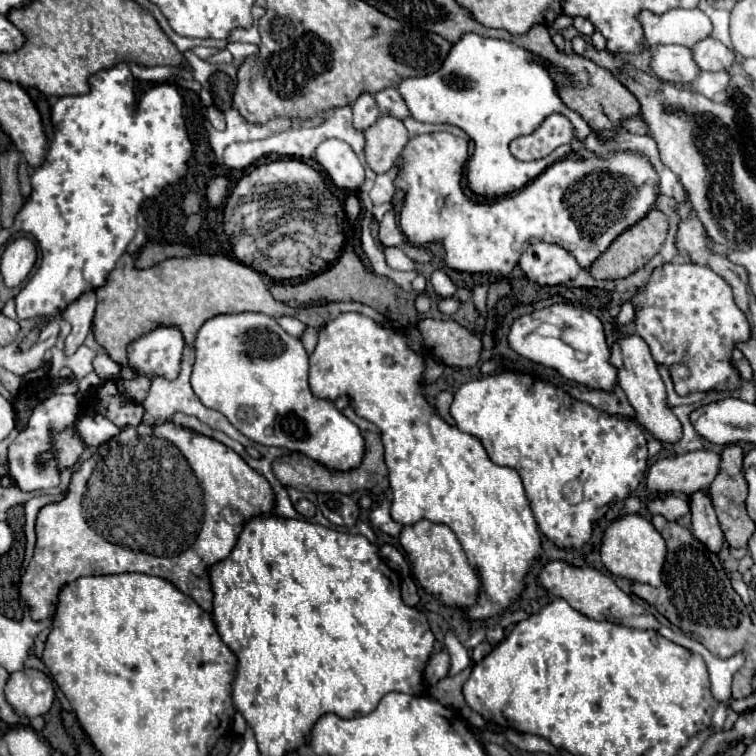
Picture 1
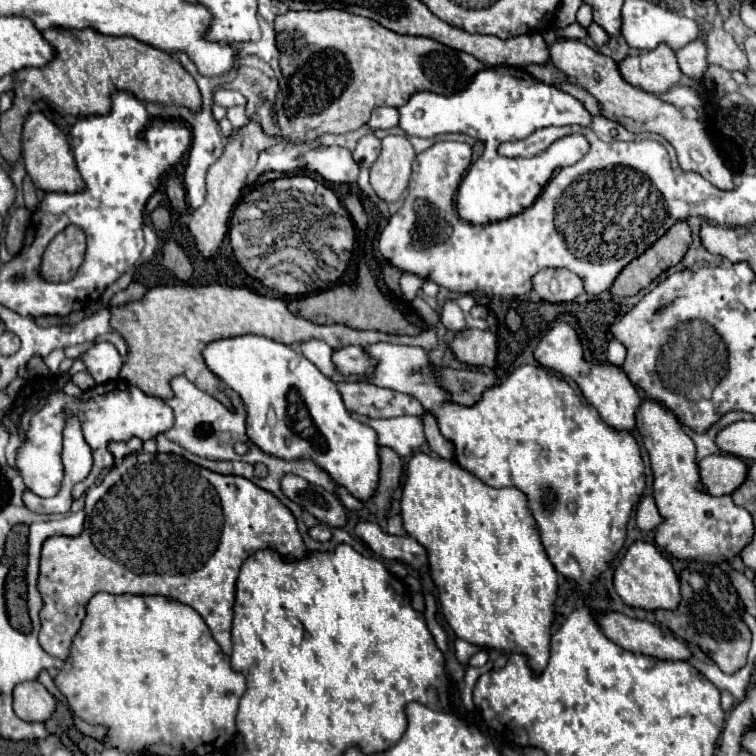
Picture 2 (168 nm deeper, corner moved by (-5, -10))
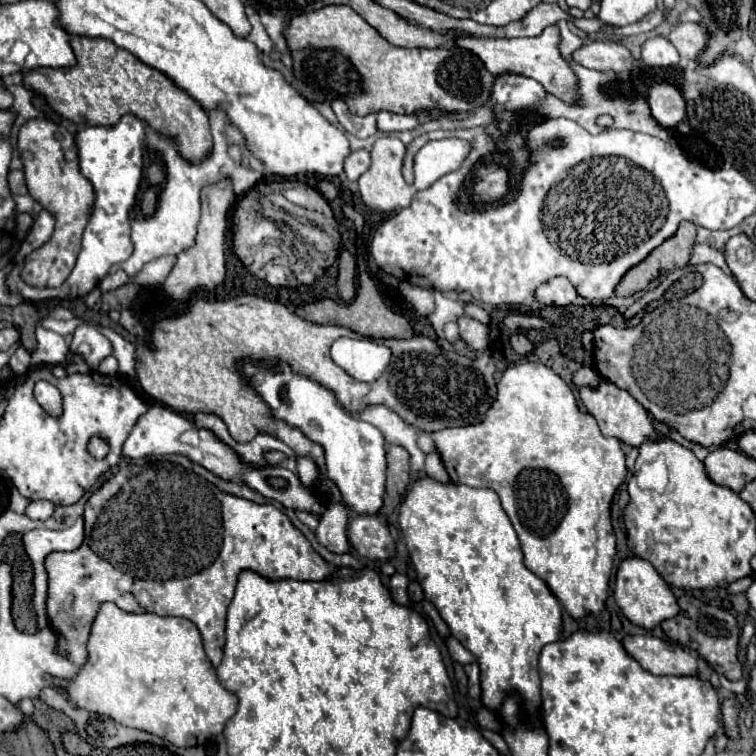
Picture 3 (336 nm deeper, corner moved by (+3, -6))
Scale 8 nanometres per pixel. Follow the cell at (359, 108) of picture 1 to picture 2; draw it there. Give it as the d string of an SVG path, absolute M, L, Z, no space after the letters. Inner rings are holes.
M369 132L367 136L363 136L357 142L357 148L353 152L353 160L359 164L359 168L371 168L373 162L377 160L381 152L381 140L375 138L373 132Z

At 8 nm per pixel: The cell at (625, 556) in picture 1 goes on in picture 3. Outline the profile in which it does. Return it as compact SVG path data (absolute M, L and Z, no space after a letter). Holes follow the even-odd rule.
M629 556L625 558L615 576L615 588L613 588L613 598L623 610L623 614L633 622L643 628L653 628L661 624L667 618L673 618L679 612L677 598L671 592L671 586L659 576L659 572L653 568L649 560L643 560L639 556Z

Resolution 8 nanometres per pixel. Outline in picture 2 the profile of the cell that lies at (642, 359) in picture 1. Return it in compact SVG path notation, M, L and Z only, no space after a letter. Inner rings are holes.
M645 400L639 410L637 410L637 430L643 436L643 444L647 448L649 460L651 460L651 470L653 470L653 498L659 508L659 514L663 516L665 522L661 522L655 528L655 544L669 556L685 562L709 562L713 566L719 566L721 562L731 562L735 556L741 554L741 550L753 540L753 518L751 514L737 506L731 496L711 496L701 482L699 466L695 460L695 444L693 440L683 432L681 424L677 418L659 406L653 400Z

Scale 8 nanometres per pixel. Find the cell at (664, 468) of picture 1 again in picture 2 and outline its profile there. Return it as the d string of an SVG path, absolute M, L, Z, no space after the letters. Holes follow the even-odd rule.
M707 456L699 462L701 480L709 494L733 494L747 478L747 464L737 456Z

